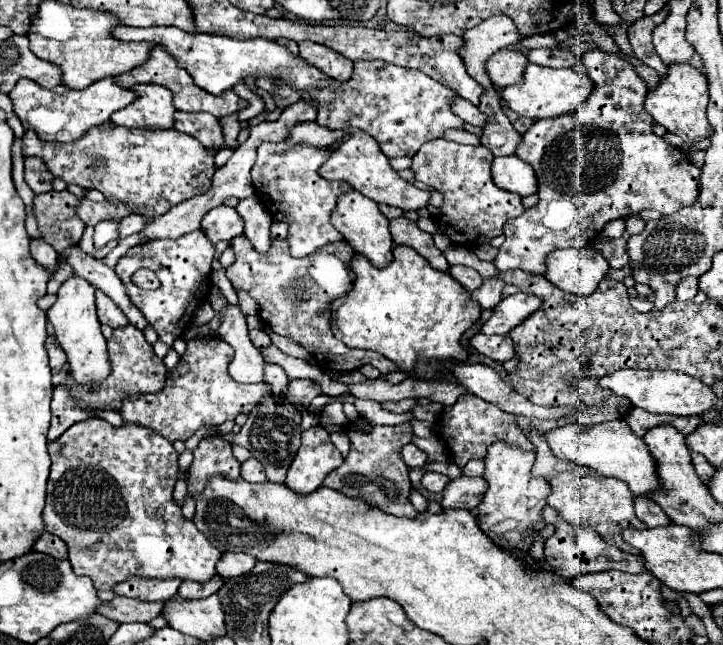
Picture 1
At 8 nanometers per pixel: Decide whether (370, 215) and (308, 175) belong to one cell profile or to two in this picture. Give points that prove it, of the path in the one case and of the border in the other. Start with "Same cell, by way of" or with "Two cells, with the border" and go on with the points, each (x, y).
Two cells, with the border (343, 239), (340, 232), (332, 226), (331, 217), (336, 209), (338, 198), (353, 189)

